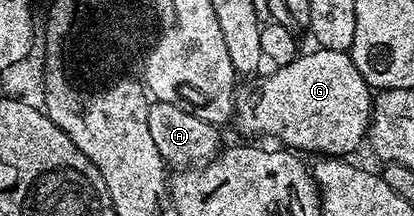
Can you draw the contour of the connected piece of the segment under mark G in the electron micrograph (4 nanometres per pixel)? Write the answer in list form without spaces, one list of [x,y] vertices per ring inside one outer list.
[[[320,46],[314,49],[314,52],[302,51],[291,63],[272,69],[273,73],[262,82],[257,92],[257,101],[242,112],[240,109],[241,128],[249,136],[278,136],[285,143],[282,145],[289,150],[345,158],[350,155],[348,152],[355,151],[366,139],[369,121],[373,118],[374,93],[363,74],[359,74],[348,52],[327,50]]]

